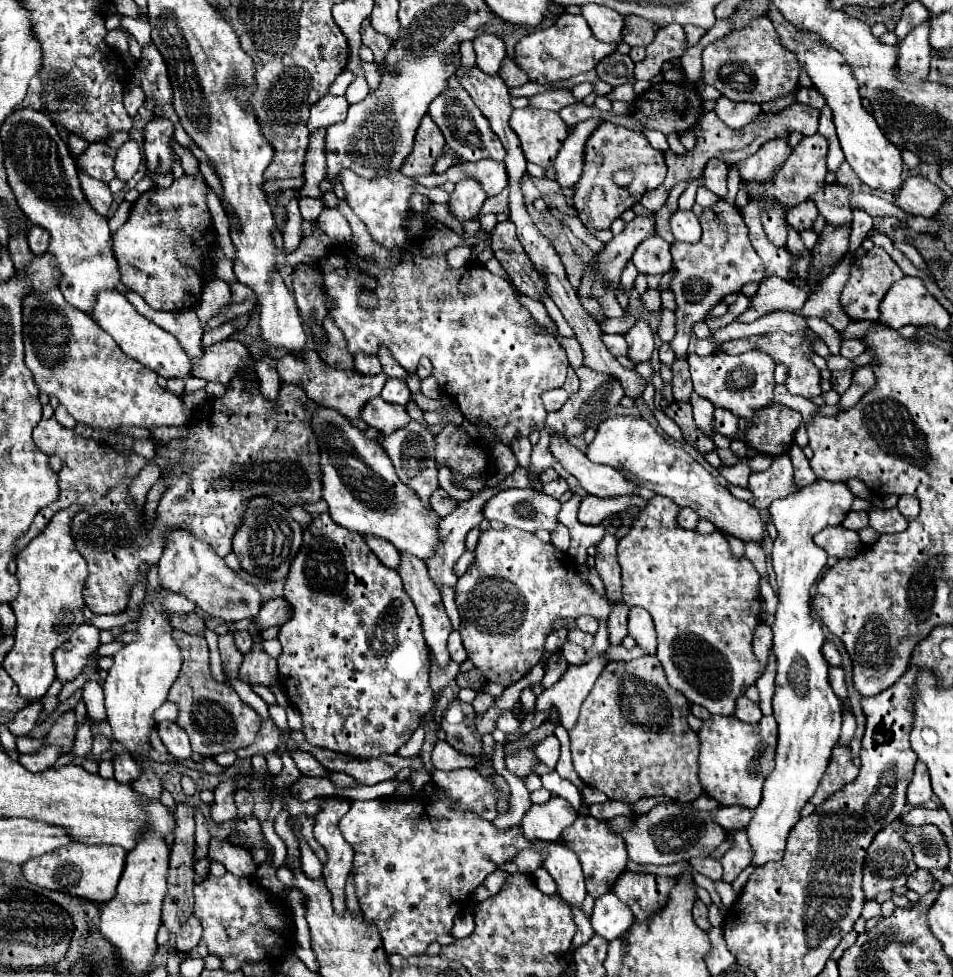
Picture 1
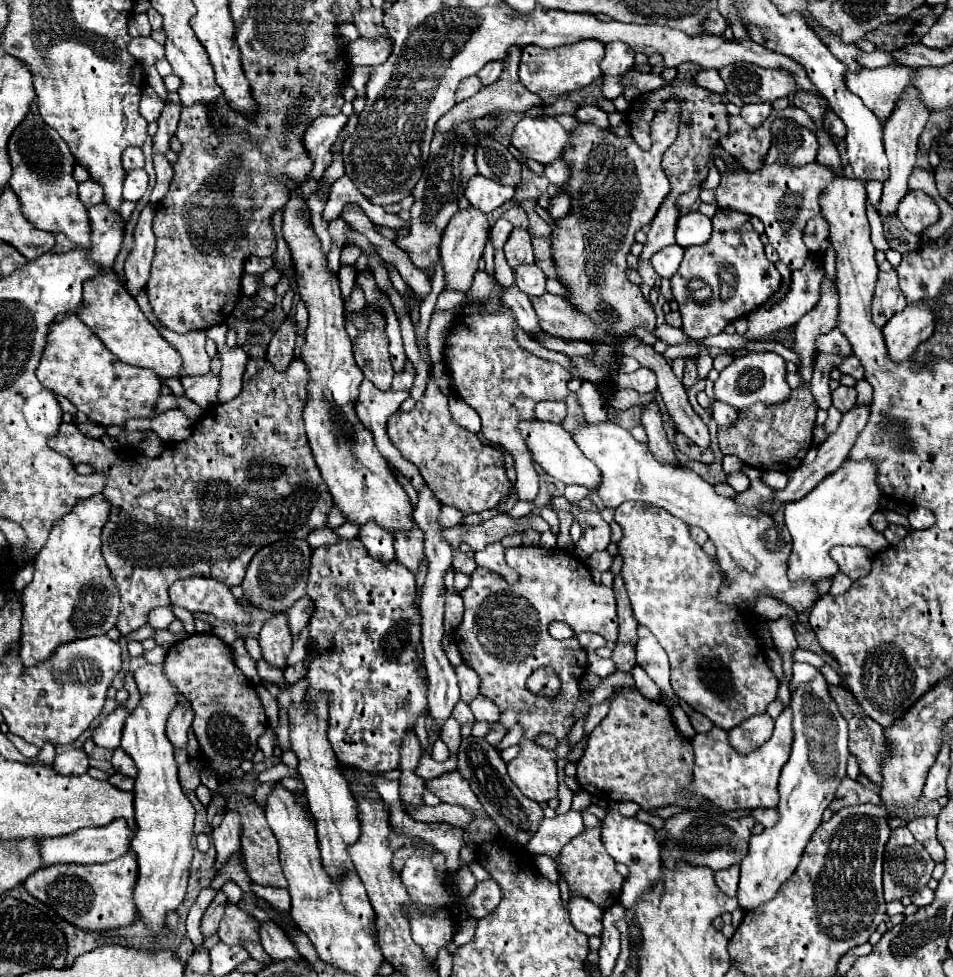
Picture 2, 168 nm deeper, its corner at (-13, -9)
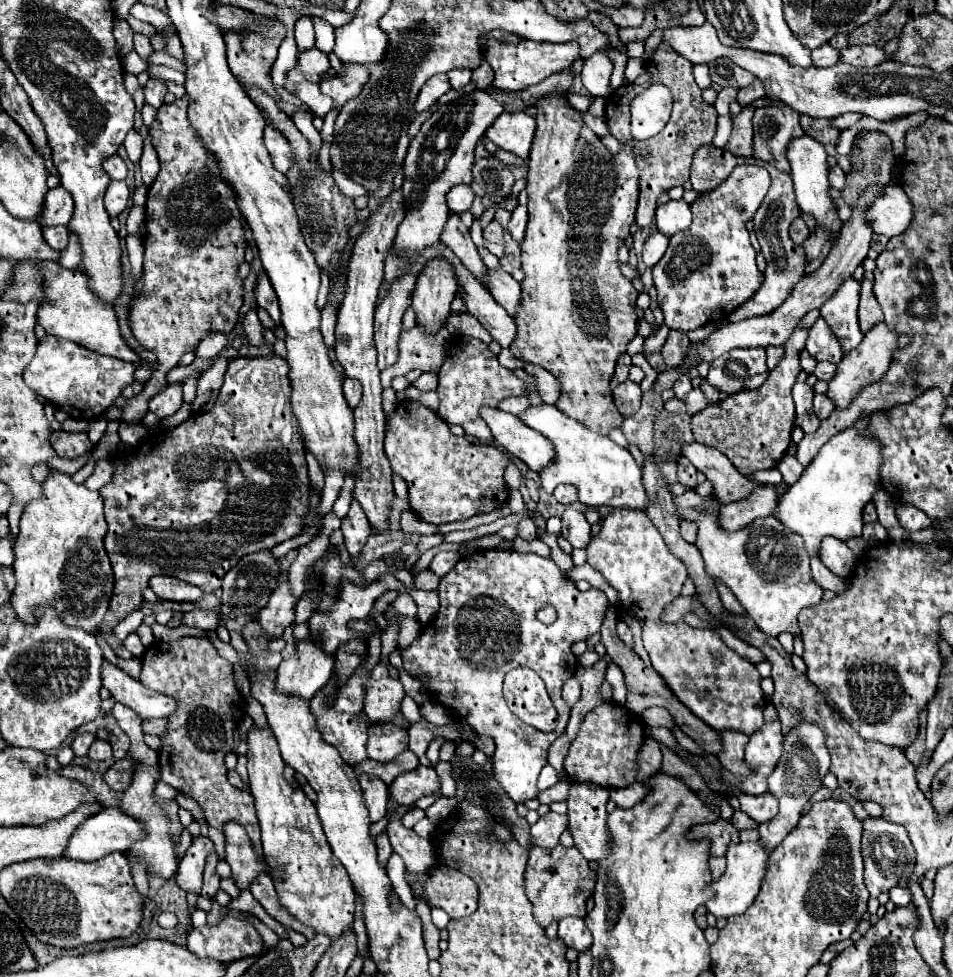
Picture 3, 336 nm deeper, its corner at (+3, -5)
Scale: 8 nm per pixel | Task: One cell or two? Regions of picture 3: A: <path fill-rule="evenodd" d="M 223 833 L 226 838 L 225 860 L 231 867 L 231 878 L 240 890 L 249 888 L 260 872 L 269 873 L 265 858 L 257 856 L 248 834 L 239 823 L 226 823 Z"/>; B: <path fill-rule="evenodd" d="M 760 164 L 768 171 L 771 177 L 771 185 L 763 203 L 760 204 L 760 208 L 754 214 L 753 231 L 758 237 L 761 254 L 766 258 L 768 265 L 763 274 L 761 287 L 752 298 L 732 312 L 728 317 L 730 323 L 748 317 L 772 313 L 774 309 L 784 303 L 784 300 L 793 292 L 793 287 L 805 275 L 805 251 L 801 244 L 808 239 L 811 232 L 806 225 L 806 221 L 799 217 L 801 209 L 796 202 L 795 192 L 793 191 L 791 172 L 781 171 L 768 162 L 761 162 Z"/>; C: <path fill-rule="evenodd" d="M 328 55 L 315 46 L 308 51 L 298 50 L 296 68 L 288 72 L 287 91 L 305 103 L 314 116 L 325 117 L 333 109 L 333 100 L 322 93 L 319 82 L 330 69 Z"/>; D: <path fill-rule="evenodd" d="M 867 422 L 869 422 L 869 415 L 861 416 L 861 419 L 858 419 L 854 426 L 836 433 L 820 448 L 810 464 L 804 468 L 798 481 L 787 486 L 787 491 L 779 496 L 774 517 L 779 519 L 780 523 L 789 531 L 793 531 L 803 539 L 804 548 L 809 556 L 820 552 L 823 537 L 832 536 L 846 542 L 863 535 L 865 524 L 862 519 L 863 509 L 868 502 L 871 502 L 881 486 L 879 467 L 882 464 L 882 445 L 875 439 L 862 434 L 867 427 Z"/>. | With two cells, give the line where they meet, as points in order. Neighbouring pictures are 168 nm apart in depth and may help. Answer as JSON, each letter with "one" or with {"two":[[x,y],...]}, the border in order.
{"A":"one","B":{"two":[[798,215],[789,224],[788,234],[800,245]]},"C":{"two":[[318,82],[316,80],[301,80],[294,86],[292,92]]},"D":"one"}

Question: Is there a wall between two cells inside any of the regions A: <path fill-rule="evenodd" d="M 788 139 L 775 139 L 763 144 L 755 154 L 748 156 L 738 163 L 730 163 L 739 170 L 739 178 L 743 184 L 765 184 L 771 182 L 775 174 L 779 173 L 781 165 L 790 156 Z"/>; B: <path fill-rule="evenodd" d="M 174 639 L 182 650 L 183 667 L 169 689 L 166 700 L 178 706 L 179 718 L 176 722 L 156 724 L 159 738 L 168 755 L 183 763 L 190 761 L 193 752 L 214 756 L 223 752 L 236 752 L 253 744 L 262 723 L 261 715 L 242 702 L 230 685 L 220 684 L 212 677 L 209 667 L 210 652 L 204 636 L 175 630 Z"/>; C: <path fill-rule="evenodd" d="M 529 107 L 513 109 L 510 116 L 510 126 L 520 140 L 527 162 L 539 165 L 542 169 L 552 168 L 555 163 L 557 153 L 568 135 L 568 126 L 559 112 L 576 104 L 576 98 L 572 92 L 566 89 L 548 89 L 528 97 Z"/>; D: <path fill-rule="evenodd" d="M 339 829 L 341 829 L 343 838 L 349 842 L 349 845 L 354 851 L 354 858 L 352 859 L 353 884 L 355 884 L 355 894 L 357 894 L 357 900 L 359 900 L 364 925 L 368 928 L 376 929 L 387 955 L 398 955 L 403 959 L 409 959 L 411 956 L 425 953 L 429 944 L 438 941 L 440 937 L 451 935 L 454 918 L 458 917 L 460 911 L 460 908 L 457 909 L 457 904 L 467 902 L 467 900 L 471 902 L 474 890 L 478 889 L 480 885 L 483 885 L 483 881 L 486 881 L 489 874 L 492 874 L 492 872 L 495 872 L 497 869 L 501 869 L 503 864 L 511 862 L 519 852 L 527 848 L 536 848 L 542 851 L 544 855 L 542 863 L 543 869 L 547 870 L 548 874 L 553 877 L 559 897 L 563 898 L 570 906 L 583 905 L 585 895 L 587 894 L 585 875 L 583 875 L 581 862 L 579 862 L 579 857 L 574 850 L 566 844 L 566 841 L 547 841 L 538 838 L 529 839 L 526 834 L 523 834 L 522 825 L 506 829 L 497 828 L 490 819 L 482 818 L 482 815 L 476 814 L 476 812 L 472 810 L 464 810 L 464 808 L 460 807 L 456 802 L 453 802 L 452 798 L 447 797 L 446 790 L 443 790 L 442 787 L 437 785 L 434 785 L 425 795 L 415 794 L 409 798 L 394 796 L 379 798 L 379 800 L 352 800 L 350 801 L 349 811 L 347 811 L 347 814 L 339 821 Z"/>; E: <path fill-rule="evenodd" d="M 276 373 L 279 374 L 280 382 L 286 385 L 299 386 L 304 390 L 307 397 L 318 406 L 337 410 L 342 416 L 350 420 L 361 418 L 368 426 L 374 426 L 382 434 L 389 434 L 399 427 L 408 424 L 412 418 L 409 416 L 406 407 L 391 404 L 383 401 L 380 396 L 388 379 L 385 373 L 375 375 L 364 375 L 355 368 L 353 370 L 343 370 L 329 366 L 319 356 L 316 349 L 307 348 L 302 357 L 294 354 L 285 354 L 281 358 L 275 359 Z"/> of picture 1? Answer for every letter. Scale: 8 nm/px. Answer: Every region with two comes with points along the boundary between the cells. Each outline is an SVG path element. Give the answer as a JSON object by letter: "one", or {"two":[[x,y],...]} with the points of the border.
{"A":"one","B":{"two":[[175,723],[187,734],[193,751]]},"C":{"two":[[529,106],[544,110],[558,113]]},"D":"one","E":{"two":[[379,396],[371,397],[362,406],[359,410],[360,417]]}}

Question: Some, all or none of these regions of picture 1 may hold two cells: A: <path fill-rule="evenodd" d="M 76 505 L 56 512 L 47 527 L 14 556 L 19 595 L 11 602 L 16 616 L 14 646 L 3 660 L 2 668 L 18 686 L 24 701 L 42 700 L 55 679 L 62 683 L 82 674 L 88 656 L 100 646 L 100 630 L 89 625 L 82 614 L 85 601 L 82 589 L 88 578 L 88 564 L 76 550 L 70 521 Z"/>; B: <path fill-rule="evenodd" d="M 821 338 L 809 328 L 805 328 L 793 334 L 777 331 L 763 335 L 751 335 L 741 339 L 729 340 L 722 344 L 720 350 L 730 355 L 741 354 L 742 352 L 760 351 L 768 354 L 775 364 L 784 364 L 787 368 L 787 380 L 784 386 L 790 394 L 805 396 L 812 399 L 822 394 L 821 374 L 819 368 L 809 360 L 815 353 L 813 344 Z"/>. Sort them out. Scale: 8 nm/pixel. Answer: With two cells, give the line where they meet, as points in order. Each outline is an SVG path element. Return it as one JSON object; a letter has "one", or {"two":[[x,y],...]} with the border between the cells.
{"A":{"two":[[85,622],[81,623],[53,652],[56,678]]},"B":"one"}

